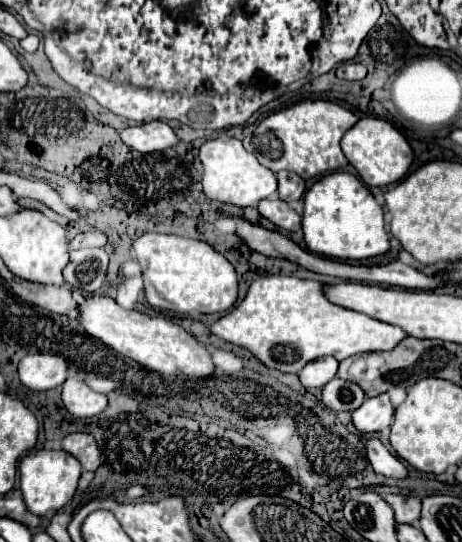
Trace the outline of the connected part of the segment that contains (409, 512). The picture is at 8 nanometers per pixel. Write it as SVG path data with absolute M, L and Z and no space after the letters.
M385 494L385 502L393 508L395 520L403 524L415 524L421 510L421 500L417 496L403 494Z

